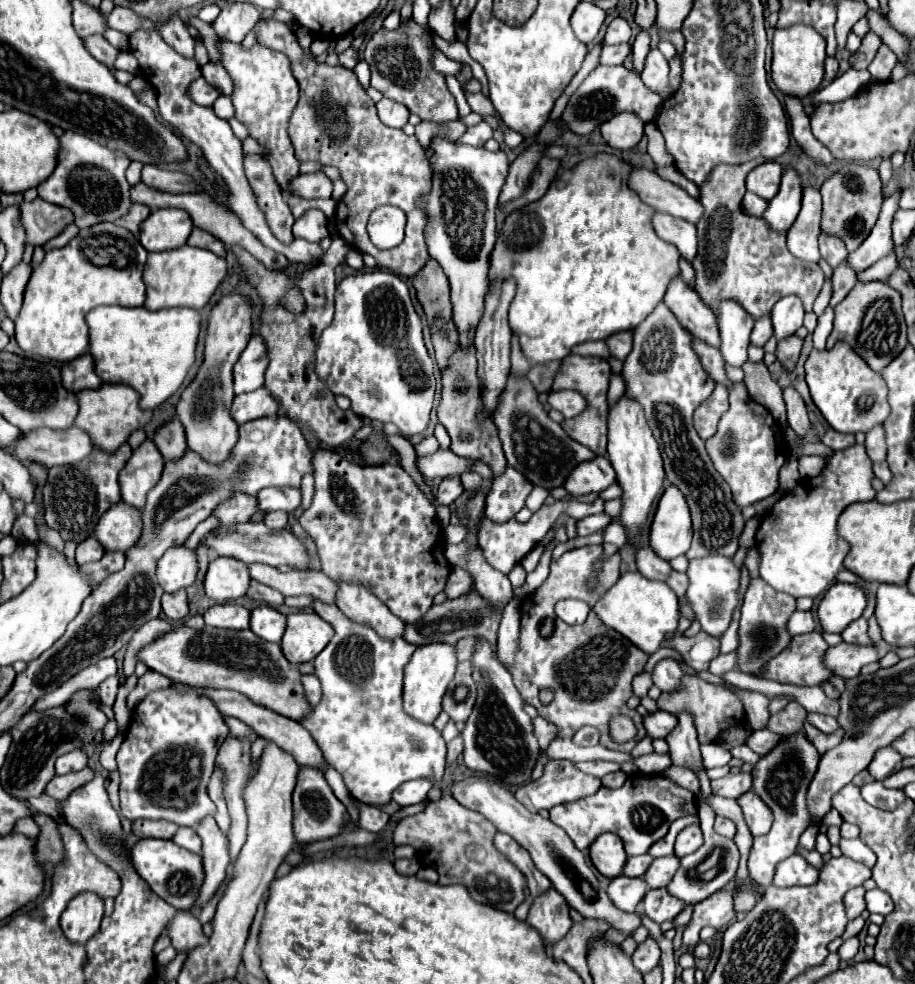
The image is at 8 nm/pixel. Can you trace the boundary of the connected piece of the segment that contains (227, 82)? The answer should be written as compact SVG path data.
M206 64L202 66L202 76L206 78L208 84L212 84L222 96L232 96L234 92L234 82L232 78L228 76L226 68L222 64Z

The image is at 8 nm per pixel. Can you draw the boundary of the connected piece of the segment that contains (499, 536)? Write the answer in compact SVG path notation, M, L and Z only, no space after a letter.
M566 500L566 502L554 502L552 506L542 506L528 522L518 522L518 520L508 520L508 522L504 522L504 524L494 524L494 522L490 522L488 518L482 518L480 520L480 532L478 532L478 546L480 546L480 550L482 550L482 554L484 554L484 558L486 558L486 562L492 566L492 568L496 568L496 570L500 570L502 574L510 574L512 572L512 568L516 566L516 564L520 564L522 562L522 558L546 536L546 532L556 524L556 520L562 516L562 514L568 514L570 518L574 518L574 520L582 520L582 518L586 518L586 516L590 516L590 514L598 514L598 512L602 512L604 510L604 500L596 500L596 502L592 502L592 504L582 504L582 502L578 502L578 500Z

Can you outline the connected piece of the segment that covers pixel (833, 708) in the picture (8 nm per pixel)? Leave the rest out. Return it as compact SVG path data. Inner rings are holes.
M786 684L786 694L792 694L796 698L796 702L800 702L806 708L806 712L830 714L834 718L840 716L840 702L838 700L828 700L822 686L808 688L808 686Z

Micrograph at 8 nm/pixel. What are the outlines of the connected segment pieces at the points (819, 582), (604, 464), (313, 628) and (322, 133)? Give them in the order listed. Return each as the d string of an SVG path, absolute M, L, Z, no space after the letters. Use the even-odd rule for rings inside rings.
M854 444L846 450L834 452L822 474L800 480L794 490L786 492L756 530L760 578L774 590L786 592L794 598L818 598L824 594L824 590L834 584L836 574L844 568L844 558L850 552L850 544L840 538L836 530L838 518L846 506L874 500L876 490L872 488L872 478L872 462L864 446Z
M596 456L584 464L578 464L568 476L564 488L568 490L568 494L578 496L578 494L602 492L614 482L616 482L616 474L614 468L610 466L610 460L604 456Z
M312 610L288 614L286 632L282 638L282 652L288 662L302 664L314 660L332 640L334 628Z
M258 20L254 26L256 42L260 46L280 50L292 58L292 72L300 86L300 100L290 116L288 134L300 162L320 162L334 166L346 184L342 204L336 206L336 232L358 252L372 254L380 268L412 278L430 258L424 242L426 212L418 206L420 196L432 188L432 168L426 152L414 136L406 136L402 130L388 128L380 122L376 106L368 100L366 90L360 88L352 70L342 66L318 64L314 56L306 56L288 24L276 20ZM378 206L400 206L408 216L406 238L400 246L390 250L378 250L366 232L368 218Z

